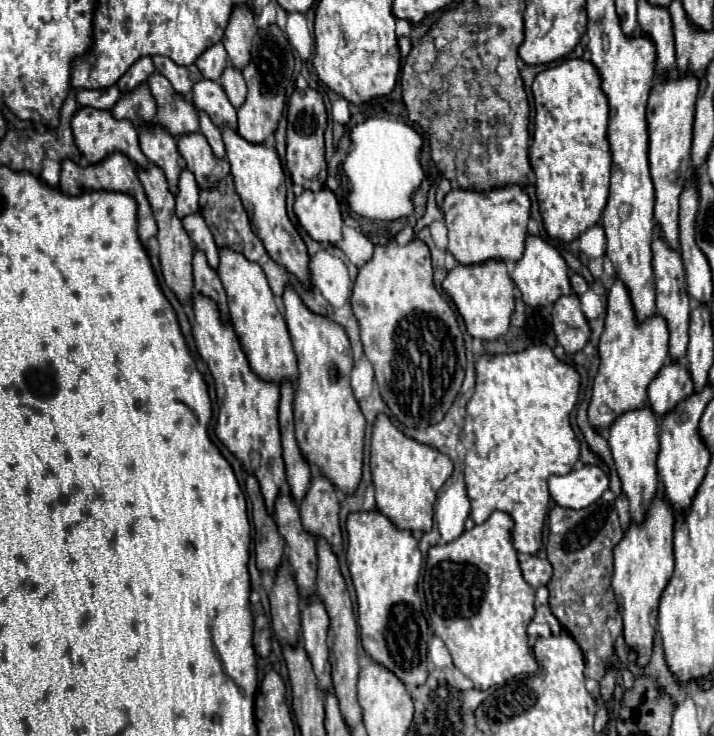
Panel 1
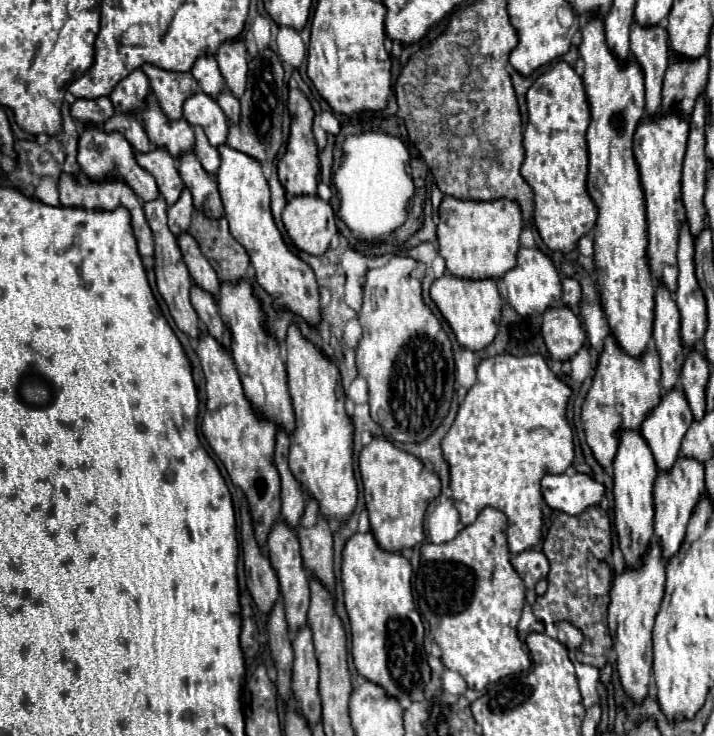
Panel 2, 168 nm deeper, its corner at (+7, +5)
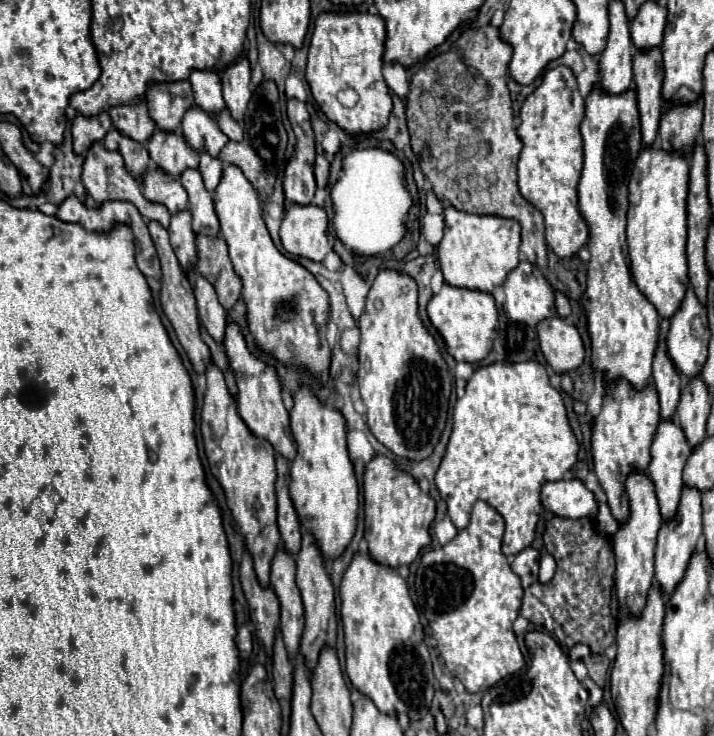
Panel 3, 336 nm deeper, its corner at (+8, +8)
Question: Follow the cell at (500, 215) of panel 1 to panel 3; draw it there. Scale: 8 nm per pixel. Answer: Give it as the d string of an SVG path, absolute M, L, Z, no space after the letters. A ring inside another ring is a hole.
M446 207L444 239L438 245L438 263L444 281L452 287L476 289L492 293L494 287L506 281L506 275L520 263L520 225L514 219L494 215L468 215Z

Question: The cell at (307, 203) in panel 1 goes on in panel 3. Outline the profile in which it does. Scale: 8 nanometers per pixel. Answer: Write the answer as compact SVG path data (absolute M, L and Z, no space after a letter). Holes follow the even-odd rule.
M292 205L286 211L284 221L280 225L280 241L282 241L282 247L290 255L306 257L306 259L312 259L312 261L324 261L326 253L332 251L332 245L328 241L328 217L326 217L326 211L322 207L314 207L314 205L308 205L308 207Z

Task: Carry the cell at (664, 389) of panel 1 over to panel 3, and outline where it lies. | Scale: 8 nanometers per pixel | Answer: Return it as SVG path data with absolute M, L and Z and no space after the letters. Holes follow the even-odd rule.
M668 419L668 423L660 423L658 431L654 435L654 443L652 443L652 461L648 467L648 477L654 483L656 489L656 499L660 505L660 515L664 521L672 521L676 511L678 511L678 503L680 503L680 493L682 493L682 469L686 465L688 455L692 453L688 441L684 439L684 431L680 429L680 425L674 419Z

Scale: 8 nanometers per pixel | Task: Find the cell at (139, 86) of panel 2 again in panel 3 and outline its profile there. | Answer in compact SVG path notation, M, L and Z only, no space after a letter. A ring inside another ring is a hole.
M146 103L132 105L132 107L112 107L108 115L112 119L112 125L122 135L138 143L146 143L152 137L152 133L156 131L156 123L152 123Z

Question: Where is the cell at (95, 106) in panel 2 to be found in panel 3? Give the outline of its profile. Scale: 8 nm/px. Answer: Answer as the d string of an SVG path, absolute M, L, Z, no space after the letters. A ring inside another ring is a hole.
M100 113L92 119L84 119L82 115L76 115L72 123L72 137L74 137L74 151L76 155L86 153L92 143L102 141L104 135L112 129L112 121L108 113Z

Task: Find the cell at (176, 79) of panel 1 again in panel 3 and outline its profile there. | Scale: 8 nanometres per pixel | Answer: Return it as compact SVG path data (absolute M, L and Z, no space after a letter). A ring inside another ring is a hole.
M188 81L152 83L146 93L146 101L152 121L162 131L178 131L184 113L194 105Z

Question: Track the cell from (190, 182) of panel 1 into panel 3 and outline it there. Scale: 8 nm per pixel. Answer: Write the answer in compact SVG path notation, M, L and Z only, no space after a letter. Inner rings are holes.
M180 211L172 215L172 223L168 227L170 243L176 251L176 257L184 273L190 273L196 265L196 235L192 231L190 221L192 221L190 211Z

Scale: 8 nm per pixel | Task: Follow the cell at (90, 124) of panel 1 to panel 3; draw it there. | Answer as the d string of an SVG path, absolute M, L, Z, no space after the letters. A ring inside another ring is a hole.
M94 143L90 147L90 151L84 157L84 171L82 171L82 183L88 191L88 195L94 199L94 203L98 207L102 207L102 203L106 201L128 201L134 203L136 209L140 211L140 215L148 221L158 221L164 229L168 229L170 225L170 213L164 205L158 203L148 203L148 199L144 199L142 191L140 191L140 181L134 179L126 169L124 169L124 161L122 155L118 151L108 151L102 147L102 143Z

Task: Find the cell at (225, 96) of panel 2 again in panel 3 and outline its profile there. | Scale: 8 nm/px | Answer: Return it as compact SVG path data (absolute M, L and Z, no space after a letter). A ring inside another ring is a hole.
M228 109L222 111L216 121L218 121L218 127L222 129L222 133L224 133L230 141L242 141L242 127L228 115Z

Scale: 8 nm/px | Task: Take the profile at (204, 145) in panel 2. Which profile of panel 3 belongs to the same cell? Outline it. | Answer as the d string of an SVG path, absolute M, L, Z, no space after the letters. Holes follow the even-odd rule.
M206 151L204 153L200 153L200 175L202 175L202 179L204 179L204 187L206 187L206 191L210 191L210 193L214 193L214 189L218 187L218 183L220 183L220 179L222 179L222 169L224 169L224 165L220 163L220 159L212 159Z

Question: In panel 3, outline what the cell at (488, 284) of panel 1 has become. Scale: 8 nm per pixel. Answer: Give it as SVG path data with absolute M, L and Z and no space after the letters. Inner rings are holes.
M444 285L438 295L434 295L428 303L428 317L434 329L442 335L446 351L464 363L482 361L494 343L498 331L498 309L494 307L494 297L482 291L458 289L452 285Z

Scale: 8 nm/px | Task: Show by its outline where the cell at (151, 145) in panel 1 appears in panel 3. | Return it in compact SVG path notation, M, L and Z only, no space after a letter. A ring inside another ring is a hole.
M152 167L142 181L142 193L148 201L164 205L172 215L188 209L188 193L178 183L158 167Z

